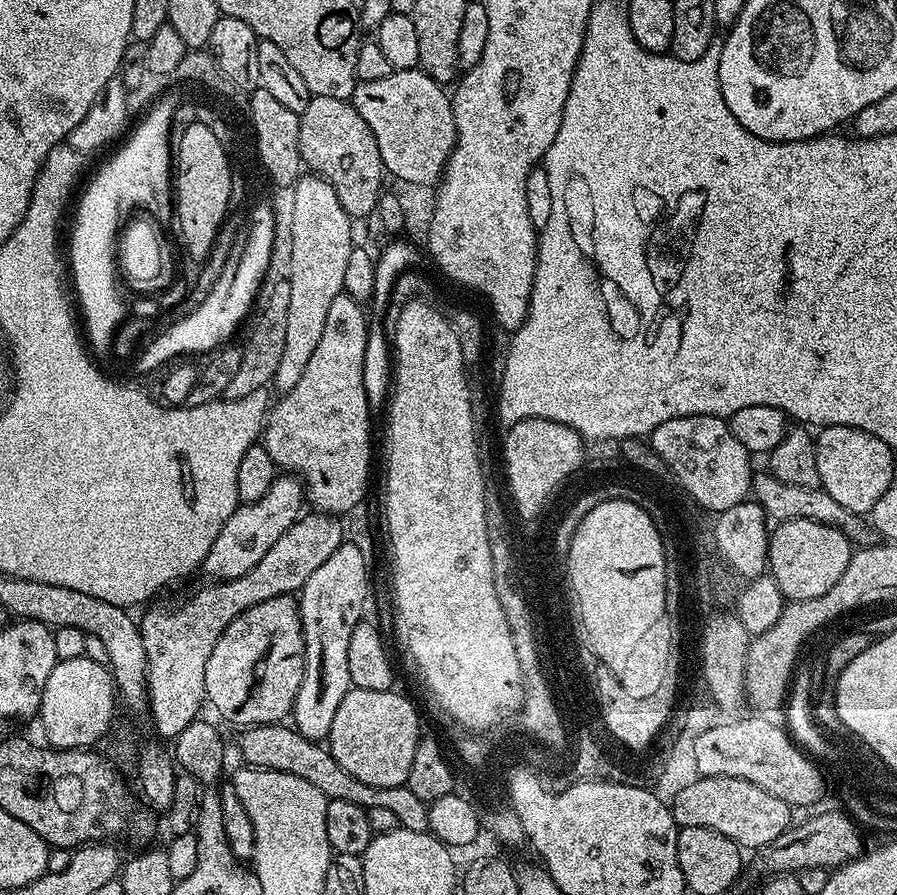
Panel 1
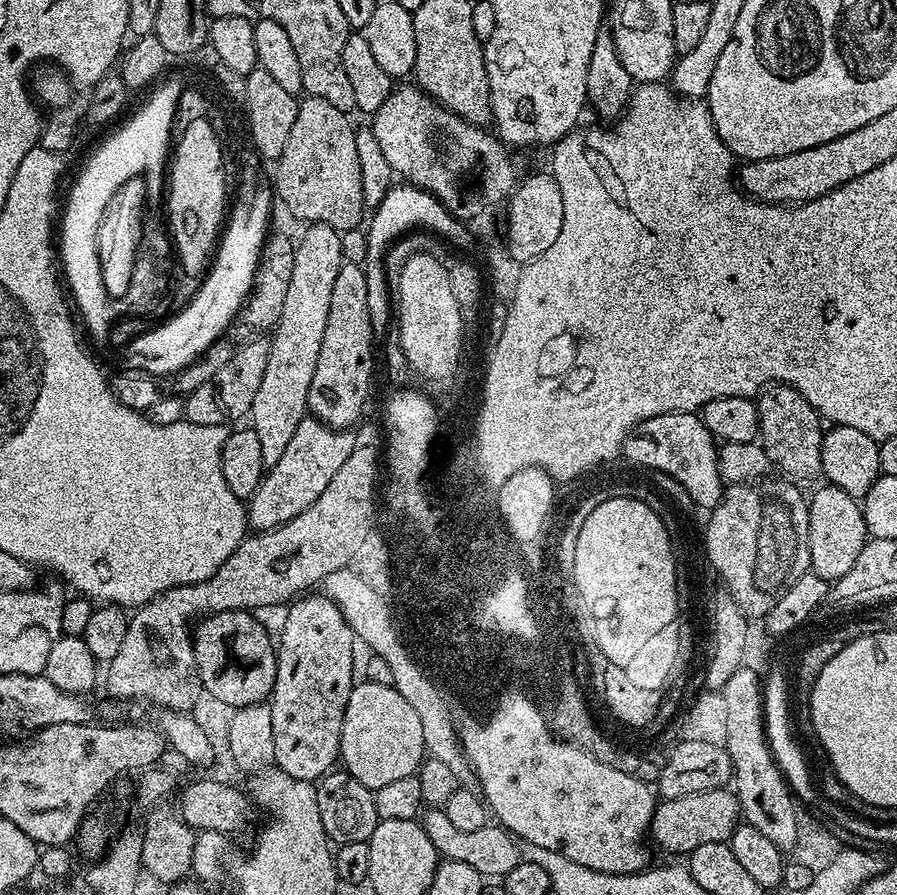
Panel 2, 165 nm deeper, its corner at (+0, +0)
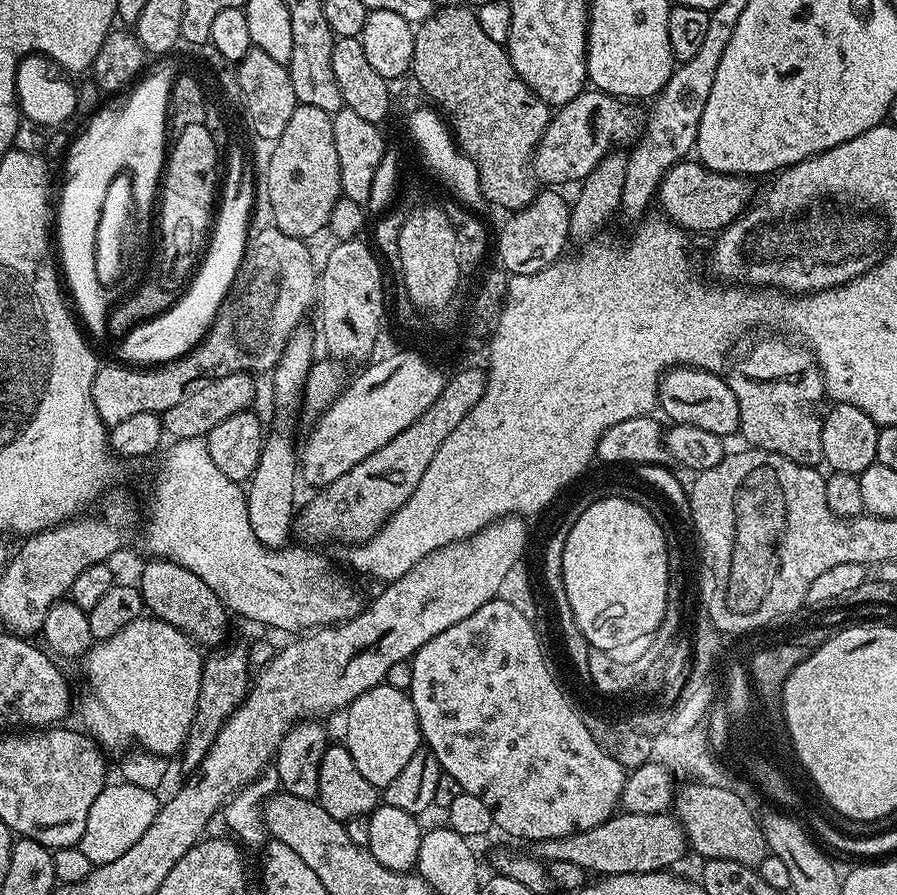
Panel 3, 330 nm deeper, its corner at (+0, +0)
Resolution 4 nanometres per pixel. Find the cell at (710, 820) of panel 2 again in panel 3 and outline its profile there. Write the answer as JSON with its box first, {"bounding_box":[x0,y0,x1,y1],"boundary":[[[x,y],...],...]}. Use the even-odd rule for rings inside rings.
{"bounding_box":[534,811,689,877],"boundary":[[[621,811],[613,814],[606,822],[594,826],[590,830],[582,830],[570,834],[566,838],[550,838],[549,840],[537,840],[534,844],[534,856],[548,864],[554,862],[575,862],[582,866],[585,873],[595,874],[597,877],[613,876],[614,874],[642,874],[643,872],[662,872],[671,869],[671,864],[676,864],[684,856],[684,851],[689,851],[688,835],[675,815],[668,812],[658,814],[634,814]]]}

